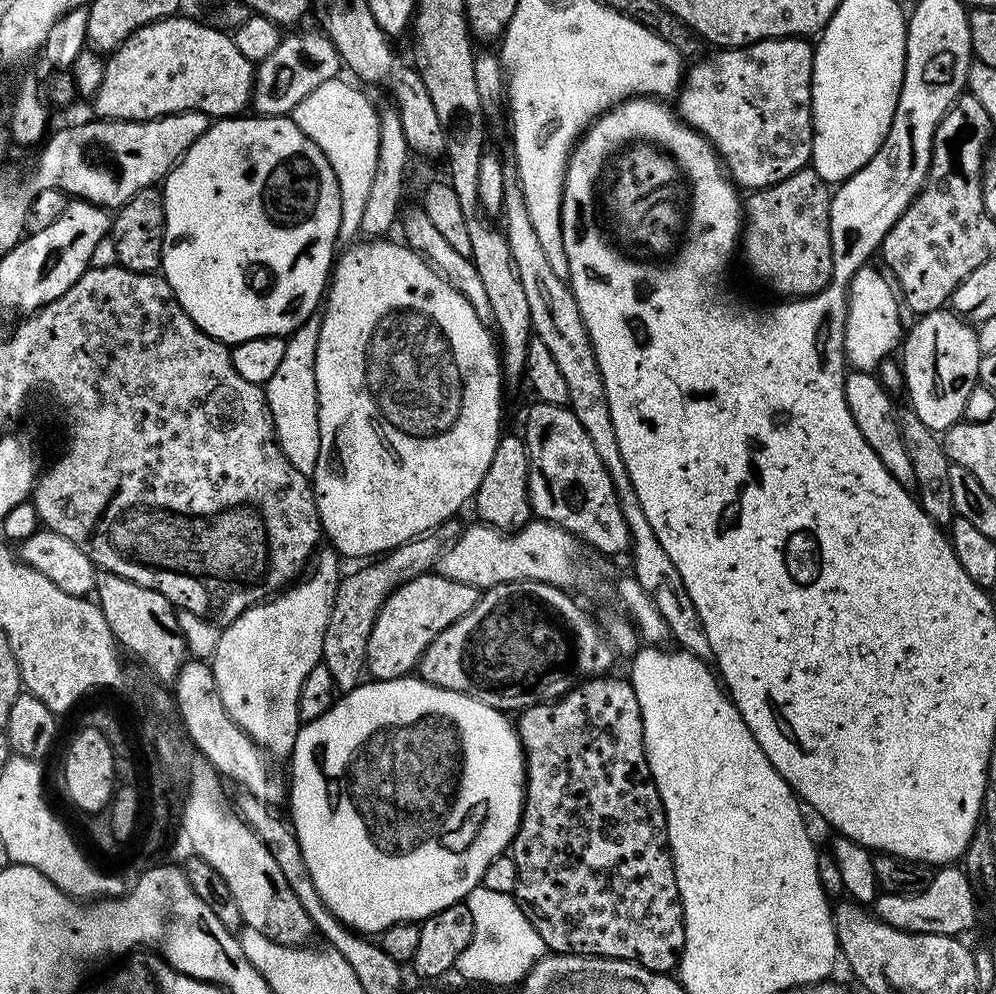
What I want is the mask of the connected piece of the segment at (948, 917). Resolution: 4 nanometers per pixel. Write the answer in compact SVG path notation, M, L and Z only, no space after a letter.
M944 866L933 875L926 890L914 894L894 894L880 892L870 905L871 915L894 926L903 932L921 932L922 934L942 934L959 937L960 932L968 932L976 924L977 893L972 891L972 883L964 873L963 867Z

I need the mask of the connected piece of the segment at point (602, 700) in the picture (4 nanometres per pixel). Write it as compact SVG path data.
M605 674L602 676L587 677L579 681L576 687L570 689L565 696L560 696L557 700L550 701L549 704L535 704L534 706L523 709L518 716L520 721L518 719L515 721L514 727L517 734L520 736L520 744L524 748L526 779L524 782L524 809L520 815L520 825L516 831L516 836L513 838L510 845L510 854L514 858L514 866L518 866L518 882L516 883L514 897L518 907L522 910L522 914L533 924L534 930L541 935L546 948L553 953L566 956L601 956L607 960L629 960L651 972L668 974L679 965L680 954L684 951L684 907L680 901L680 891L678 890L678 882L674 874L674 866L672 865L672 850L668 846L668 823L664 817L664 807L660 801L660 795L656 789L656 784L652 780L648 759L644 753L644 723L642 722L642 710L638 706L638 698L634 694L631 683L629 683L627 679L619 680L618 677L612 675L613 674Z

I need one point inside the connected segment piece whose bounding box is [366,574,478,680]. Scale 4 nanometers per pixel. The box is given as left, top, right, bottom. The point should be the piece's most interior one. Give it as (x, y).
(415, 614)

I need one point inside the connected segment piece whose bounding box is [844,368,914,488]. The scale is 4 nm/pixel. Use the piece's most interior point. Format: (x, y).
(870, 404)

